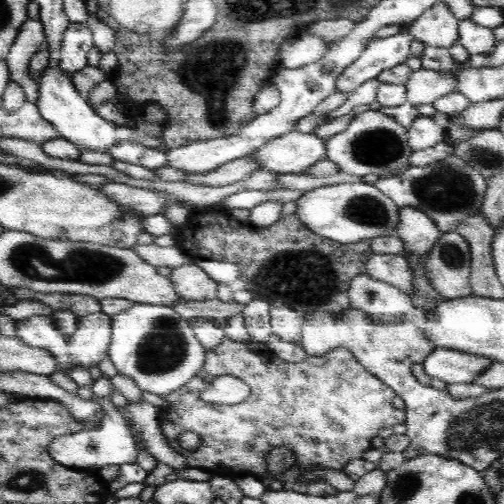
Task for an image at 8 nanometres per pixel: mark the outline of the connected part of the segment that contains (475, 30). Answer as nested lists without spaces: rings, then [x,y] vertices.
[[[469,18],[458,24],[458,42],[472,54],[490,54],[496,46],[498,37],[494,30],[472,22]]]

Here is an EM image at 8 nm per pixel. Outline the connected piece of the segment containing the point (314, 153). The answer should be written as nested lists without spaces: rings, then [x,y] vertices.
[[[292,130],[290,132],[284,132],[280,134],[278,138],[274,140],[268,140],[266,144],[262,144],[258,150],[246,154],[246,157],[250,157],[256,165],[258,170],[272,171],[275,173],[302,173],[308,168],[312,168],[318,160],[326,160],[326,140],[312,133],[303,133],[300,131]]]

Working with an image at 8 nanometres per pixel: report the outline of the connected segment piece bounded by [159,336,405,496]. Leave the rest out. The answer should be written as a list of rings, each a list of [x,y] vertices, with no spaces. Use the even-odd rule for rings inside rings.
[[[224,337],[221,342],[218,342],[214,345],[213,348],[207,349],[205,352],[205,365],[200,369],[200,372],[196,373],[196,376],[193,376],[184,386],[181,386],[178,390],[163,394],[161,397],[165,400],[165,405],[159,410],[159,421],[161,422],[161,429],[164,435],[165,440],[167,440],[168,446],[180,454],[180,456],[186,459],[186,465],[190,468],[200,468],[206,471],[211,472],[213,475],[228,475],[231,477],[235,477],[236,475],[243,474],[252,474],[263,479],[269,480],[281,480],[284,485],[284,490],[291,490],[292,492],[299,492],[300,494],[315,494],[318,496],[334,496],[337,493],[337,489],[334,486],[330,486],[323,477],[319,476],[322,468],[326,468],[326,470],[342,471],[346,464],[349,464],[354,459],[361,459],[363,456],[362,452],[366,450],[370,450],[373,448],[372,446],[372,438],[376,438],[378,436],[378,432],[380,432],[381,428],[388,428],[394,426],[395,424],[402,424],[405,422],[405,409],[396,409],[394,405],[392,405],[392,400],[394,400],[395,392],[388,386],[384,384],[379,378],[376,378],[372,373],[368,372],[364,366],[362,366],[356,357],[354,357],[354,353],[350,351],[349,348],[345,346],[337,346],[332,350],[326,351],[324,354],[318,356],[309,355],[306,360],[302,360],[302,362],[288,362],[276,355],[276,353],[270,352],[268,348],[264,350],[260,350],[254,352],[252,349],[248,349],[246,343],[233,341],[229,337]],[[225,374],[236,375],[238,378],[241,378],[249,387],[250,387],[250,396],[244,400],[244,402],[238,402],[238,404],[214,404],[212,402],[204,402],[199,396],[201,392],[216,378]],[[182,431],[194,431],[196,433],[200,433],[200,441],[202,444],[196,448],[196,450],[186,450],[180,446],[178,435]],[[285,447],[288,450],[291,450],[293,454],[298,459],[298,468],[296,472],[290,473],[280,473],[269,476],[268,467],[267,466],[267,457],[269,456],[268,452],[272,450],[272,448],[282,448]]]

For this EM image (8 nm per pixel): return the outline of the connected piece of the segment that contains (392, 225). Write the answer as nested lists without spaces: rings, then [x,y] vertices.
[[[358,182],[357,184],[334,184],[321,186],[315,190],[306,191],[297,200],[297,210],[294,214],[312,232],[332,238],[343,244],[361,242],[376,236],[393,235],[400,221],[401,208],[376,185]]]

